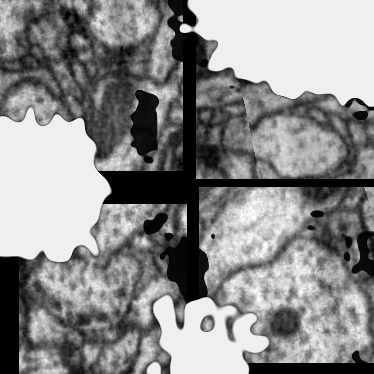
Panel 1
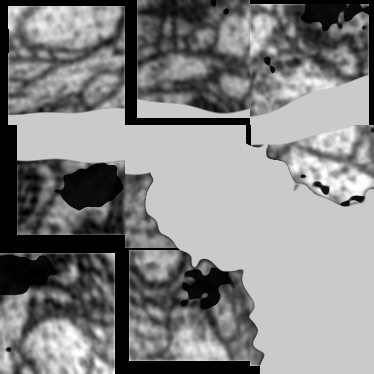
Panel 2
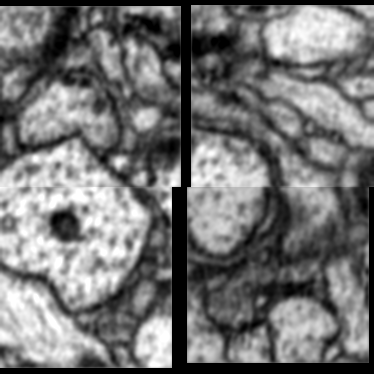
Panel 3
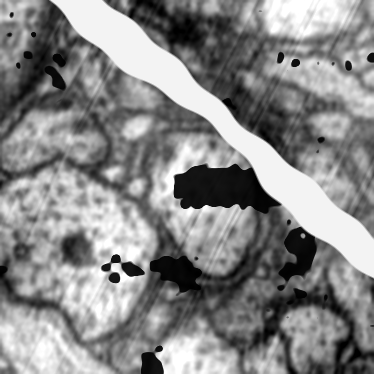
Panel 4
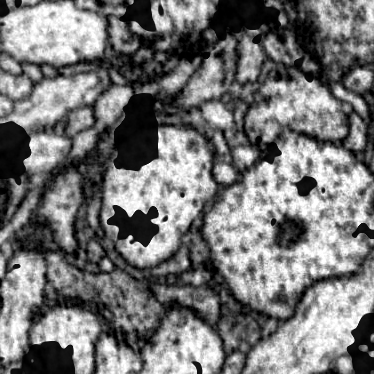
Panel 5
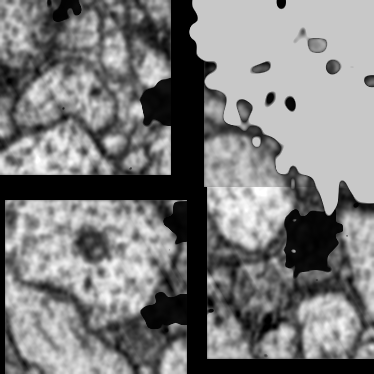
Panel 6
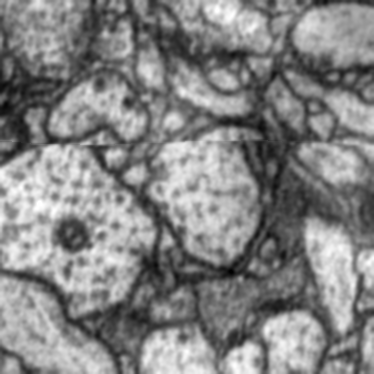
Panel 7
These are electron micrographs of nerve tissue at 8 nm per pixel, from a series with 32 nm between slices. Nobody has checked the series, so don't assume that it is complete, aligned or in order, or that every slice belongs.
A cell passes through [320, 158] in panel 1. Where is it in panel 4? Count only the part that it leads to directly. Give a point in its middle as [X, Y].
[309, 11]

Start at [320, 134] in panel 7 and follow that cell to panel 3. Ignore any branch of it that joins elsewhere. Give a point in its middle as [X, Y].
[277, 113]

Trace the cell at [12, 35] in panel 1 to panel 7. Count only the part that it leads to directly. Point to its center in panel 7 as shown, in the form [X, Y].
[178, 364]

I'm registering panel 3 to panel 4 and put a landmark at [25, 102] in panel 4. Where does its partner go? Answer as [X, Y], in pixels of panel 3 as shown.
[50, 75]

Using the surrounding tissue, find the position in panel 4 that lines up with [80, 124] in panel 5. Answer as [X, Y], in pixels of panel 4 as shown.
[296, 105]

